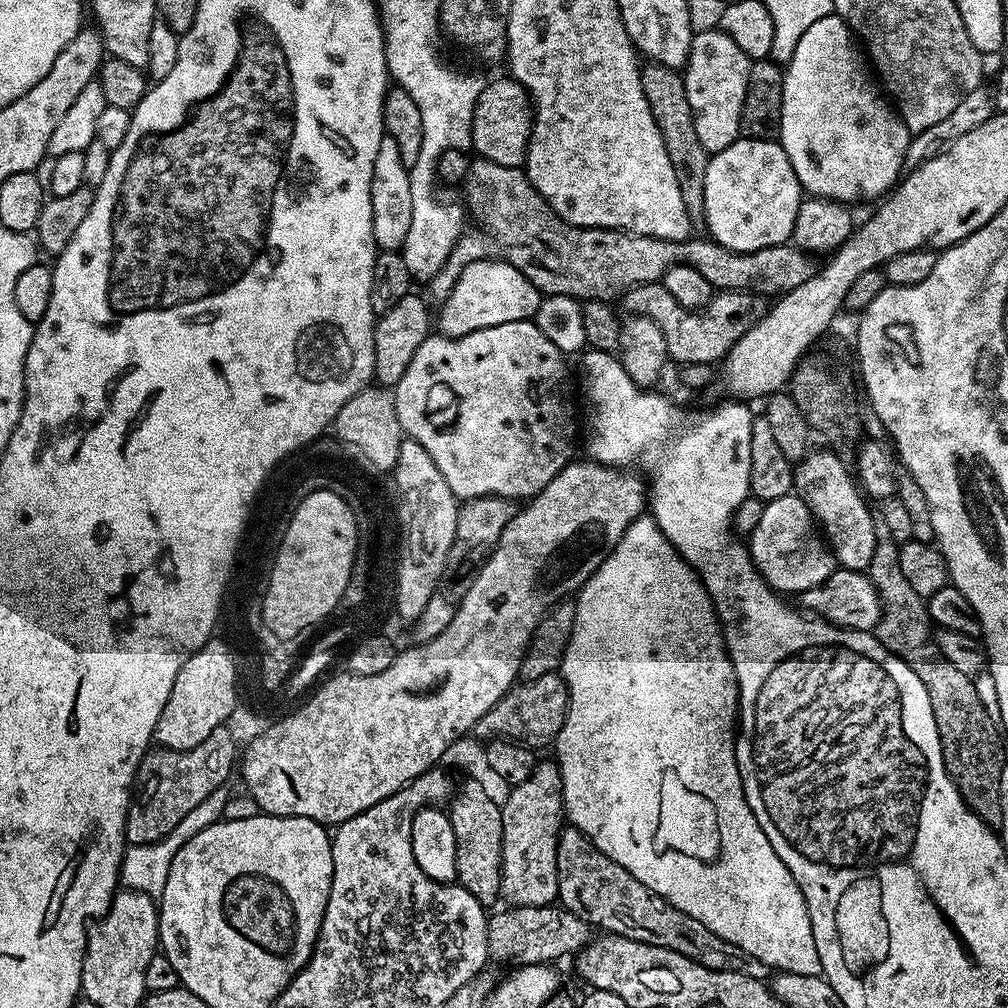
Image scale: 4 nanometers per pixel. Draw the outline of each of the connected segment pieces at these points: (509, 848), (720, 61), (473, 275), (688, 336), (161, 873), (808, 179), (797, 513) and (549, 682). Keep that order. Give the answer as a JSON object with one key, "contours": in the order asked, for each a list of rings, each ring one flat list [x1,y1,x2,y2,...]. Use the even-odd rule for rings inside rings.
{"contours":[[[541,759,526,782,507,791,508,797,502,800,501,897,515,907,551,905,557,899,556,842,565,815,560,766,555,759]],[[713,26,709,32,697,31,692,37,688,63,682,69,684,85,686,86,686,98,690,98,690,110,694,114,694,131,702,146,710,154,726,150,734,141,741,139,740,119,742,118,742,106,746,98,746,82,750,74,752,61,728,34,719,27]],[[485,258,466,266,450,294,443,297,440,316,438,312,434,320,439,335,462,338,474,330,486,330,490,326,502,326,502,322,532,320,535,317,542,299,540,291,532,285,530,278,510,266,507,260,492,259]],[[663,282,654,284,643,284,637,288,632,288,624,293,622,303,629,309,627,310,634,316,645,316,654,322,658,322,658,330,662,330,662,338,666,340,666,351,669,361,683,366,690,363,710,363,715,365,723,361,724,357,754,326,764,317,766,311,766,300,763,296,758,296,754,292,726,292,717,291,713,295,712,301,705,308,689,310,683,308,666,290]],[[227,787,214,790,214,794,210,794,210,798,205,798,199,806,194,806,194,810,190,810,190,814,186,814,186,818,182,818,182,822,178,822,178,826,174,826,170,834,166,834,166,838,153,844,134,844,125,847,124,856,120,859,119,883,127,891,143,892,149,898,159,898,166,890,166,878,170,878,170,862,174,862,174,854,178,854,178,850,182,850,182,846,186,846,186,842,190,842,194,834,206,830,206,826,215,824,225,815,228,791]],[[835,14,818,18,818,22,814,22,802,38,798,38,798,46,784,68,782,126,778,137,779,144,790,158,790,166,794,166,801,189,809,197,836,200,849,206,855,205,855,200,879,201,892,192,905,171,905,156,910,141,908,128,886,99,881,85,870,71,865,53,858,44,856,49,855,43,857,41,848,23]],[[795,494,774,498,765,503,762,518,758,518,758,526,754,526,752,535,747,537,746,547,752,553,752,563,760,577,781,594,799,594,810,590,826,582,826,578,830,578,830,574,838,567,836,557,833,556,831,547,826,543,821,529,812,517,812,512,803,498]],[[559,671,542,674,537,680,526,680,517,683,508,691,490,711,476,723,475,735,484,738,503,738,509,742,527,744,533,750,540,750,543,744,551,745,564,724,564,714,568,710,568,689,564,687,564,678]]]}

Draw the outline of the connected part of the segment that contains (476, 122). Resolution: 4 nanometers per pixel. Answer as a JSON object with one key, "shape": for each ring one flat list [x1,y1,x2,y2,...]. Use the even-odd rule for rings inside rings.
{"shape":[[504,74,501,80,489,79,474,106,471,151,481,160,498,162,498,166,521,167,528,158,533,115,534,105,528,92,511,75]]}

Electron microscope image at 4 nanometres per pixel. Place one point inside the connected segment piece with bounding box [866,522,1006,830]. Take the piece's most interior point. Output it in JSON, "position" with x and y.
{"position":[973,754]}

